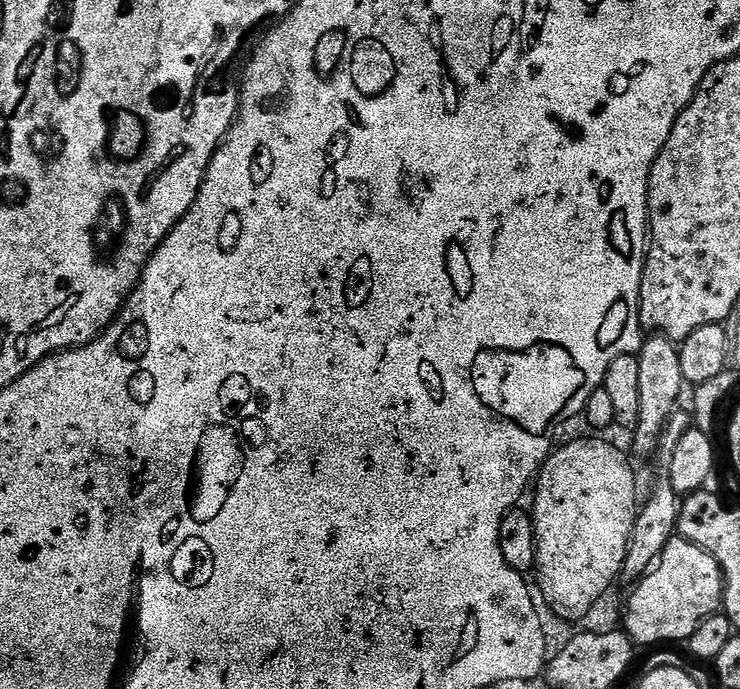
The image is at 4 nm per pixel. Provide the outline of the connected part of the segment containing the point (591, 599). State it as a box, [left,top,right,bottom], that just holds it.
[530,440,638,622]

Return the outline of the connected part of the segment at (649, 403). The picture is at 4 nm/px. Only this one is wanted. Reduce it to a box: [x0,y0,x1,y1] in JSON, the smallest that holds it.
[632,335,685,458]

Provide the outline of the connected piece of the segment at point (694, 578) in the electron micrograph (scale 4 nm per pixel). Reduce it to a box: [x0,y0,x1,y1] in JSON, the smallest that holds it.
[622,538,724,645]

